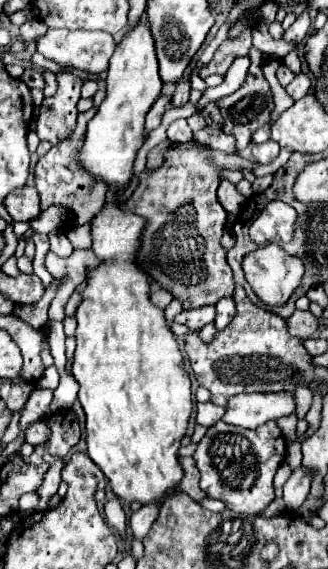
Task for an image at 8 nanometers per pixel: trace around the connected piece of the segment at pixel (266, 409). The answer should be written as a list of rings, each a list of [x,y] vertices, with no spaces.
[[[291,392],[277,394],[235,394],[227,402],[223,422],[241,428],[257,428],[269,420],[295,414],[297,404]]]

